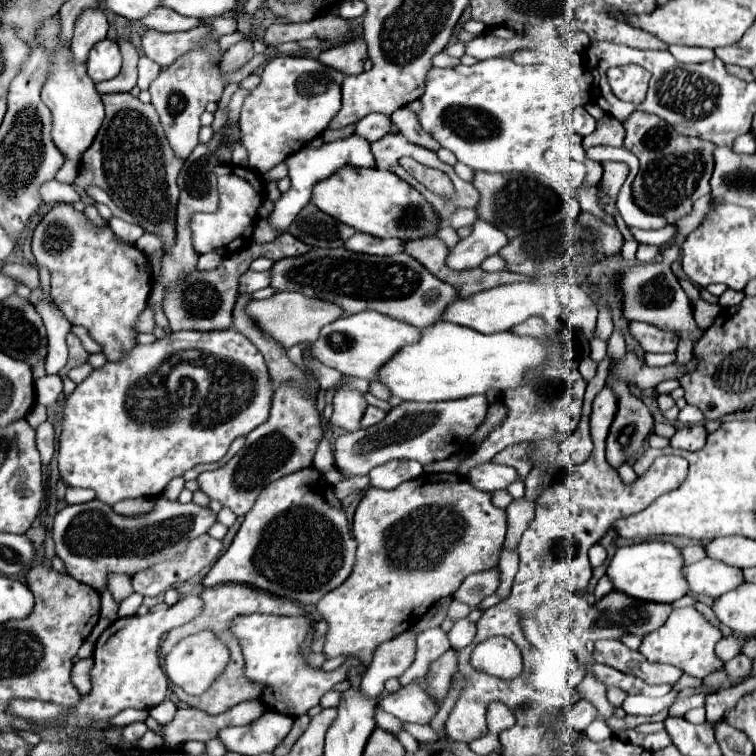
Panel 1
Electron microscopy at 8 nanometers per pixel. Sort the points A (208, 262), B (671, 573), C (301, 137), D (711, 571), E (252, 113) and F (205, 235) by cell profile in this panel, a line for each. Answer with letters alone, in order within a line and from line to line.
A
B
C E
D
F

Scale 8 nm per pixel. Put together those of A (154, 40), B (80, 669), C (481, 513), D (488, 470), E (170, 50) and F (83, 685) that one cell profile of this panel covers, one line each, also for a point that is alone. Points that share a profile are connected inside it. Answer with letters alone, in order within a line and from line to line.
A E
B F
C
D

